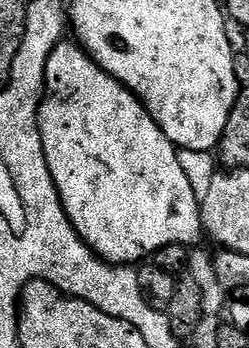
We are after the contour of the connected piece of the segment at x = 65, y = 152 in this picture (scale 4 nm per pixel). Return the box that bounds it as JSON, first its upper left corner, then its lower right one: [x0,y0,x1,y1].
[37,42,203,265]

